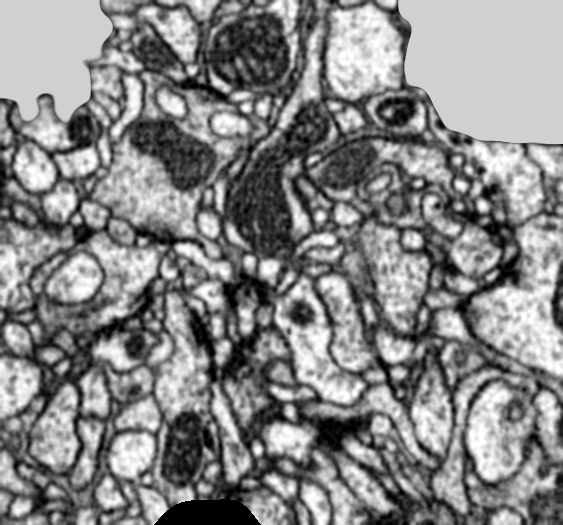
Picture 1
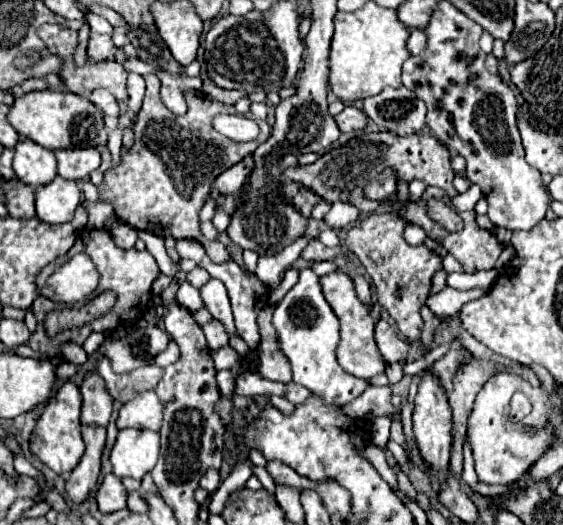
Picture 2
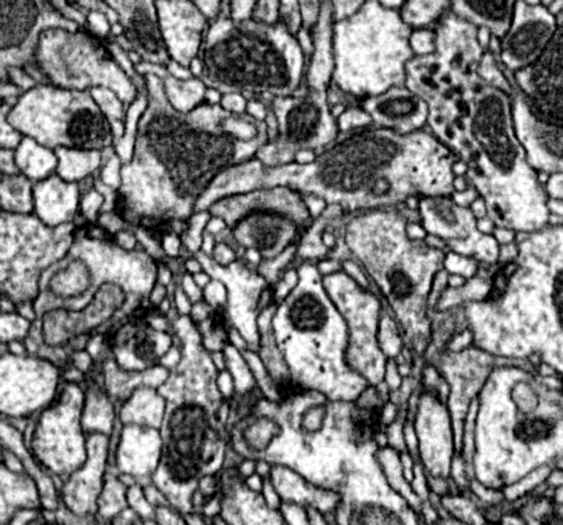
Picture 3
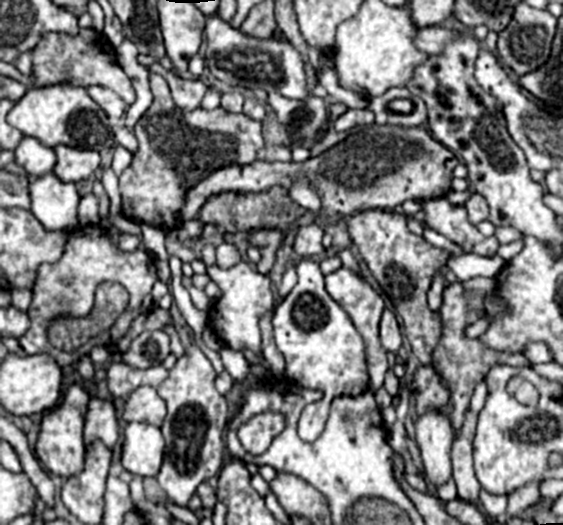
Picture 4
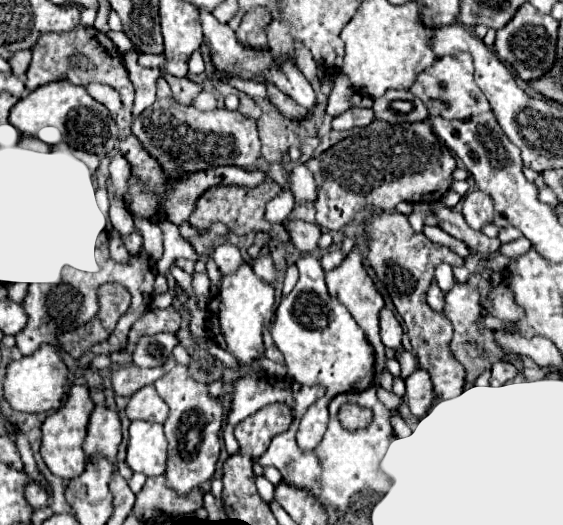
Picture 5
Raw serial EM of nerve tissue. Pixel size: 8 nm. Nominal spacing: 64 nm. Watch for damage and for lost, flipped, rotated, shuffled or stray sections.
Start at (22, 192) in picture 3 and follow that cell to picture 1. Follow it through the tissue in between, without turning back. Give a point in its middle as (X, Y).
(24, 214)

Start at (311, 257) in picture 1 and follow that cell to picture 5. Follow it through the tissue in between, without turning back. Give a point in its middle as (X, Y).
(305, 237)

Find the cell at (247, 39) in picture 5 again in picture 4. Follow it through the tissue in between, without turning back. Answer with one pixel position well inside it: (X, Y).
(261, 23)

